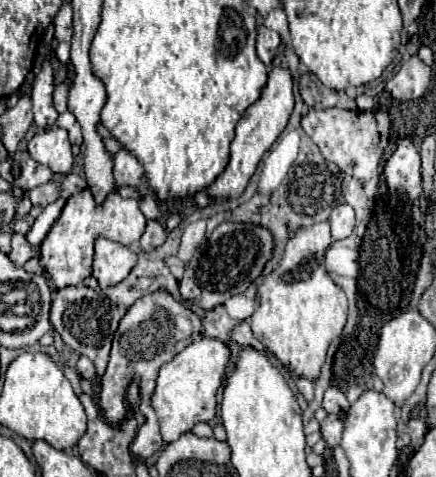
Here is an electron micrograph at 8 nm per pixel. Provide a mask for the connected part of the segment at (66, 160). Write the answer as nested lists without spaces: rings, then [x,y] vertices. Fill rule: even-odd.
[[[50,128],[36,134],[28,142],[28,154],[38,164],[48,166],[54,174],[70,174],[74,164],[68,132],[62,128]]]

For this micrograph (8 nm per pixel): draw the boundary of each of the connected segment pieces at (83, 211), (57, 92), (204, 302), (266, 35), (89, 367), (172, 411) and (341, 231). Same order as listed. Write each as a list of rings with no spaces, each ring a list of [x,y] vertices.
[[[90,190],[78,192],[66,202],[60,218],[52,224],[48,236],[40,244],[40,262],[50,272],[48,284],[54,290],[82,284],[84,278],[92,274],[94,240],[98,236],[116,240],[124,246],[132,246],[134,242],[140,240],[144,228],[146,228],[146,218],[138,210],[138,202],[134,198],[120,198],[116,192],[112,192],[102,206],[94,206]]]
[[[60,84],[54,88],[54,108],[58,112],[64,112],[66,102],[68,102],[68,84]]]
[[[222,222],[204,244],[200,244],[186,266],[180,284],[180,296],[186,302],[196,304],[198,308],[212,310],[224,304],[230,296],[242,294],[252,280],[256,280],[270,260],[272,254],[272,234],[254,224],[236,224],[236,222]]]
[[[262,26],[258,28],[258,42],[256,42],[256,48],[258,48],[258,58],[270,68],[272,62],[274,62],[274,56],[278,52],[278,46],[280,46],[280,34]]]
[[[80,356],[80,360],[78,360],[76,368],[78,368],[78,372],[80,372],[80,376],[82,376],[84,380],[92,382],[92,380],[96,378],[96,370],[94,370],[94,364],[90,362],[90,358],[86,358],[86,356]]]
[[[200,338],[176,354],[160,368],[156,390],[150,404],[160,420],[160,434],[164,444],[178,440],[180,434],[190,432],[200,422],[210,422],[216,416],[216,390],[222,384],[230,350],[214,338]]]
[[[348,204],[336,206],[330,214],[330,224],[332,224],[332,238],[334,240],[348,238],[354,230],[354,210],[352,210],[352,206],[348,206]]]

